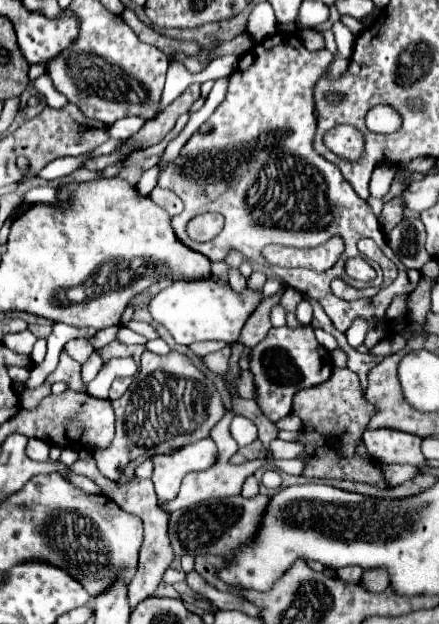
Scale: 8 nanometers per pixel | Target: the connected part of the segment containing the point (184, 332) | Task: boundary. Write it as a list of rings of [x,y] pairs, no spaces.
[[[195,278],[173,282],[169,288],[161,290],[151,302],[149,312],[153,320],[163,324],[177,344],[189,346],[199,340],[223,340],[233,344],[239,340],[239,334],[253,314],[253,310],[261,304],[261,290],[251,290],[249,286],[243,292],[235,292],[229,282],[209,278]]]

